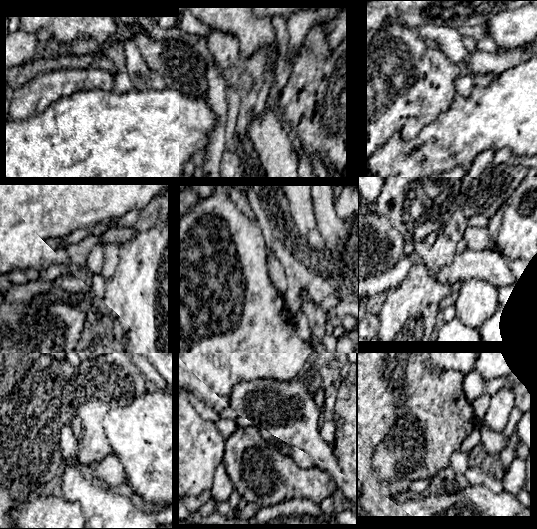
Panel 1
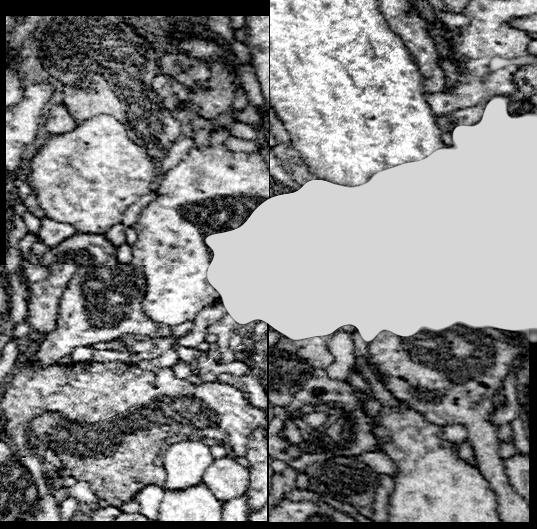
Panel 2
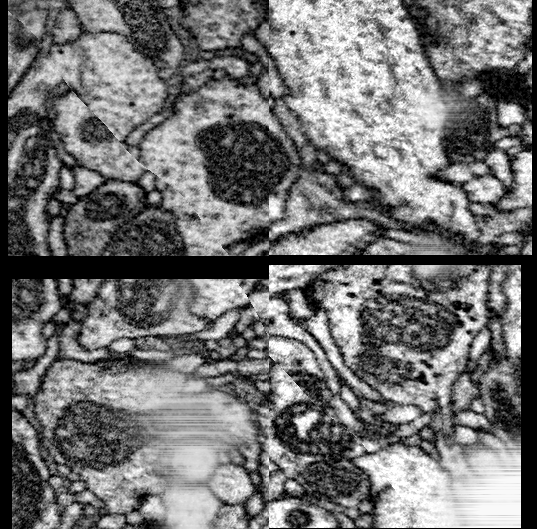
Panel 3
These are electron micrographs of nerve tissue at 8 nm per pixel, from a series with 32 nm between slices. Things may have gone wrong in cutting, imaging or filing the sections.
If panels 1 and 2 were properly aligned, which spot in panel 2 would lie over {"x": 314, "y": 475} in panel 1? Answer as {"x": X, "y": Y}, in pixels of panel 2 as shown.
{"x": 53, "y": 316}

